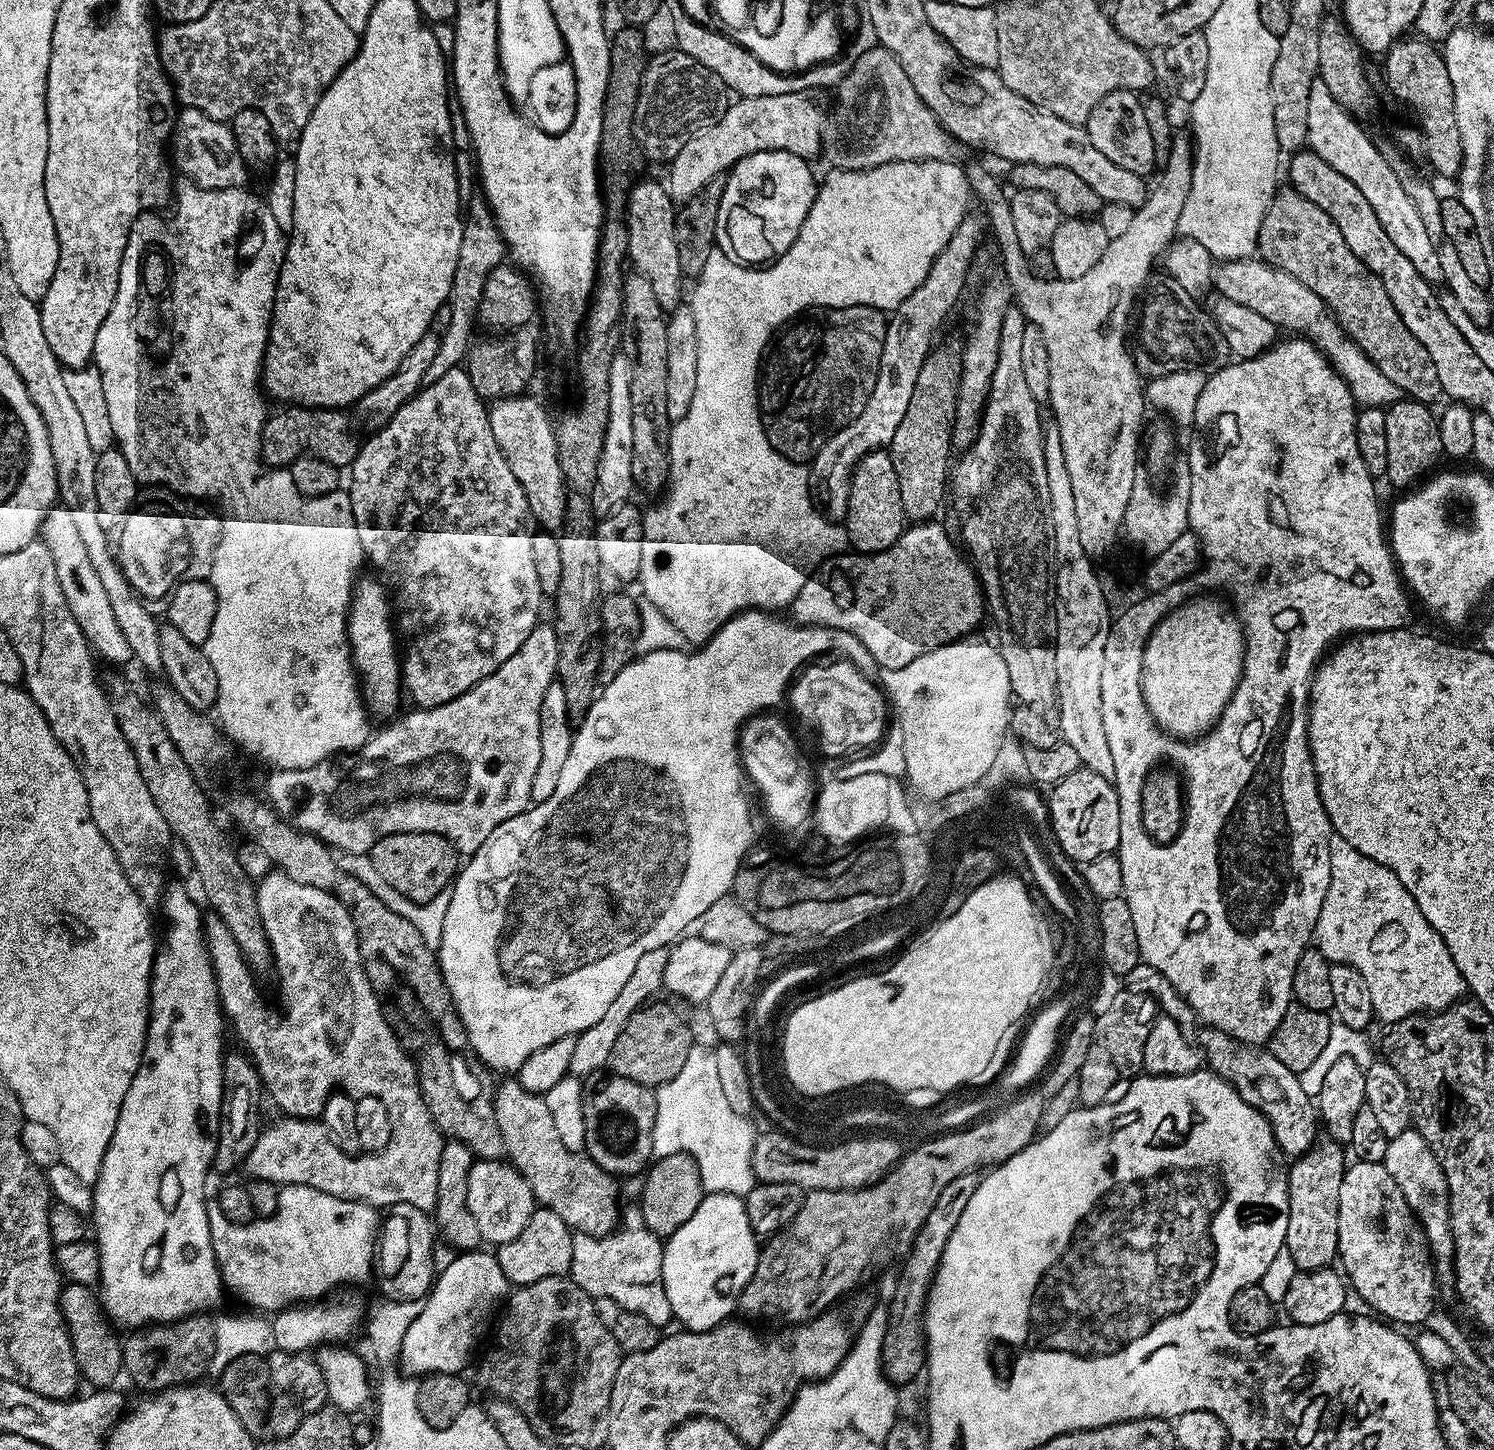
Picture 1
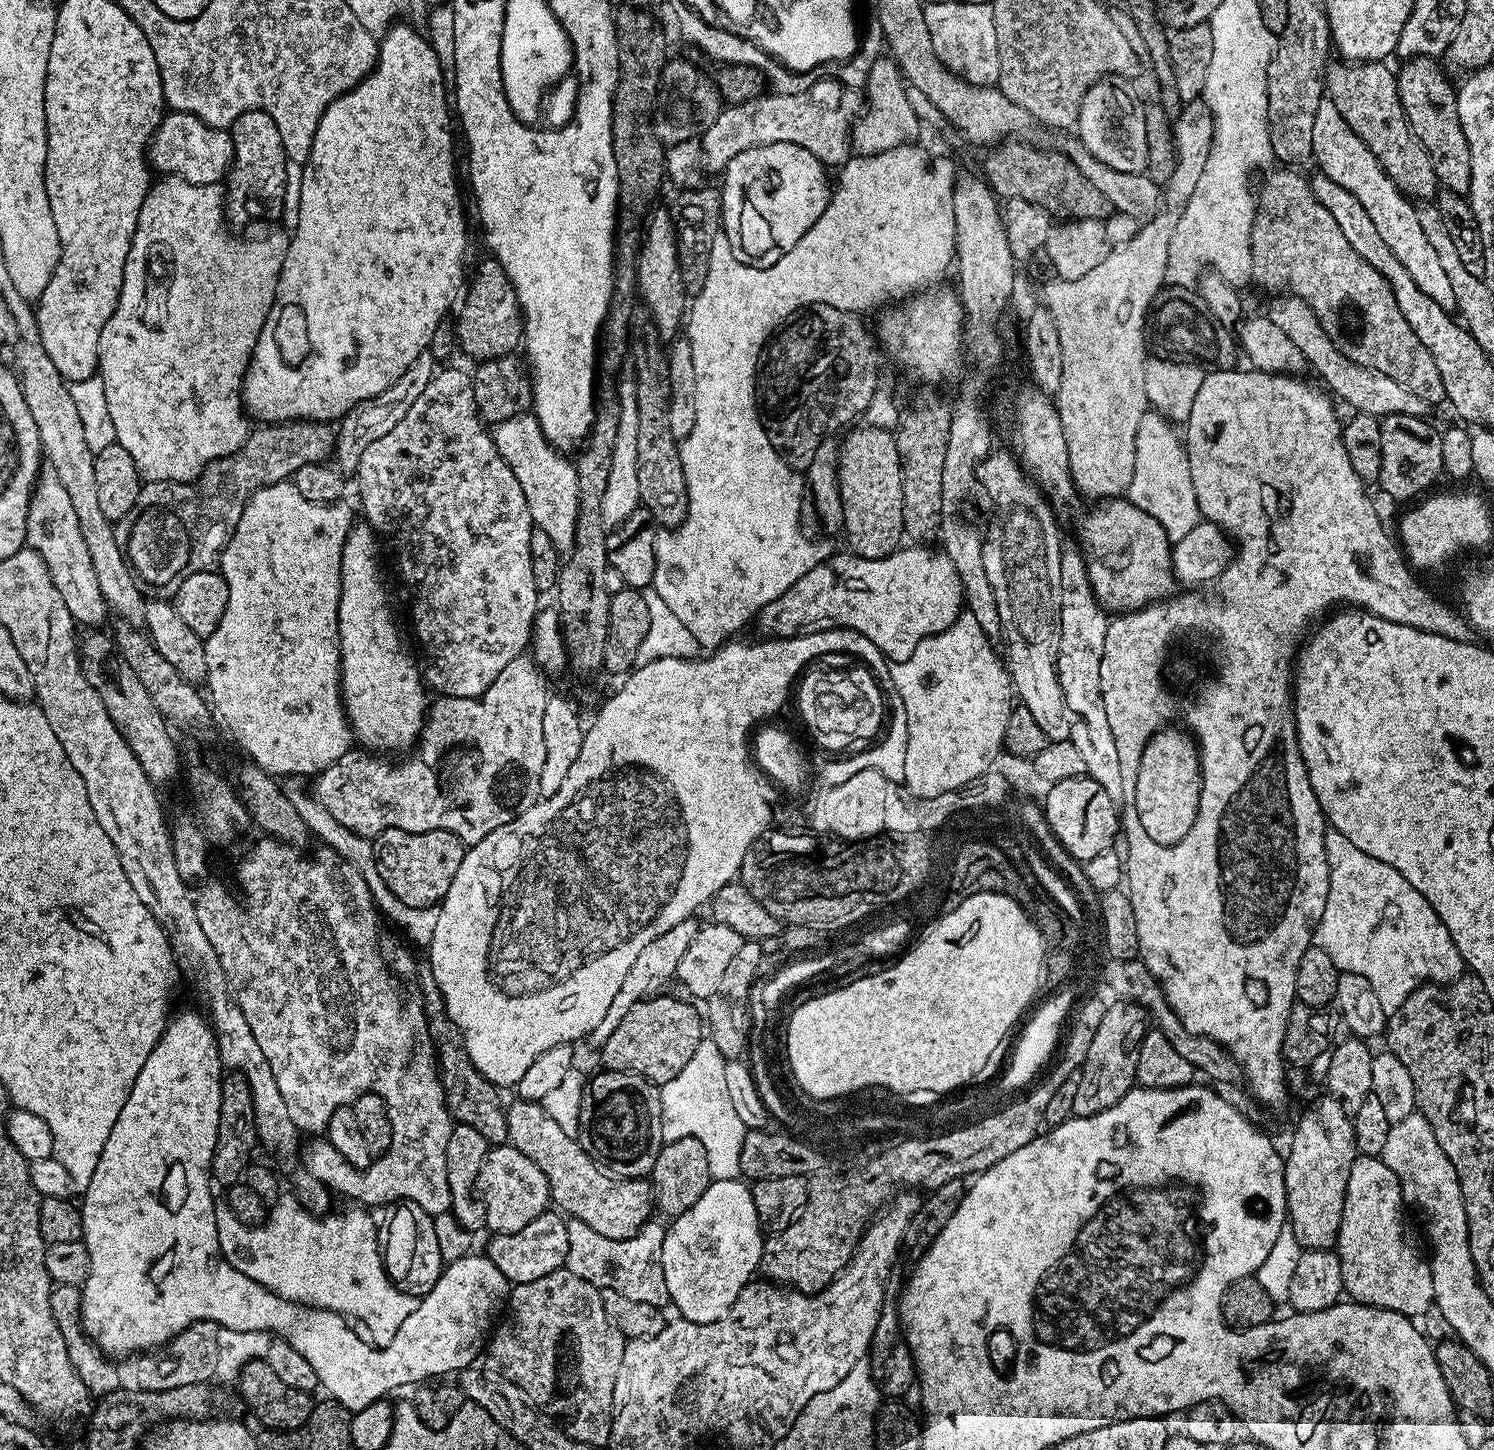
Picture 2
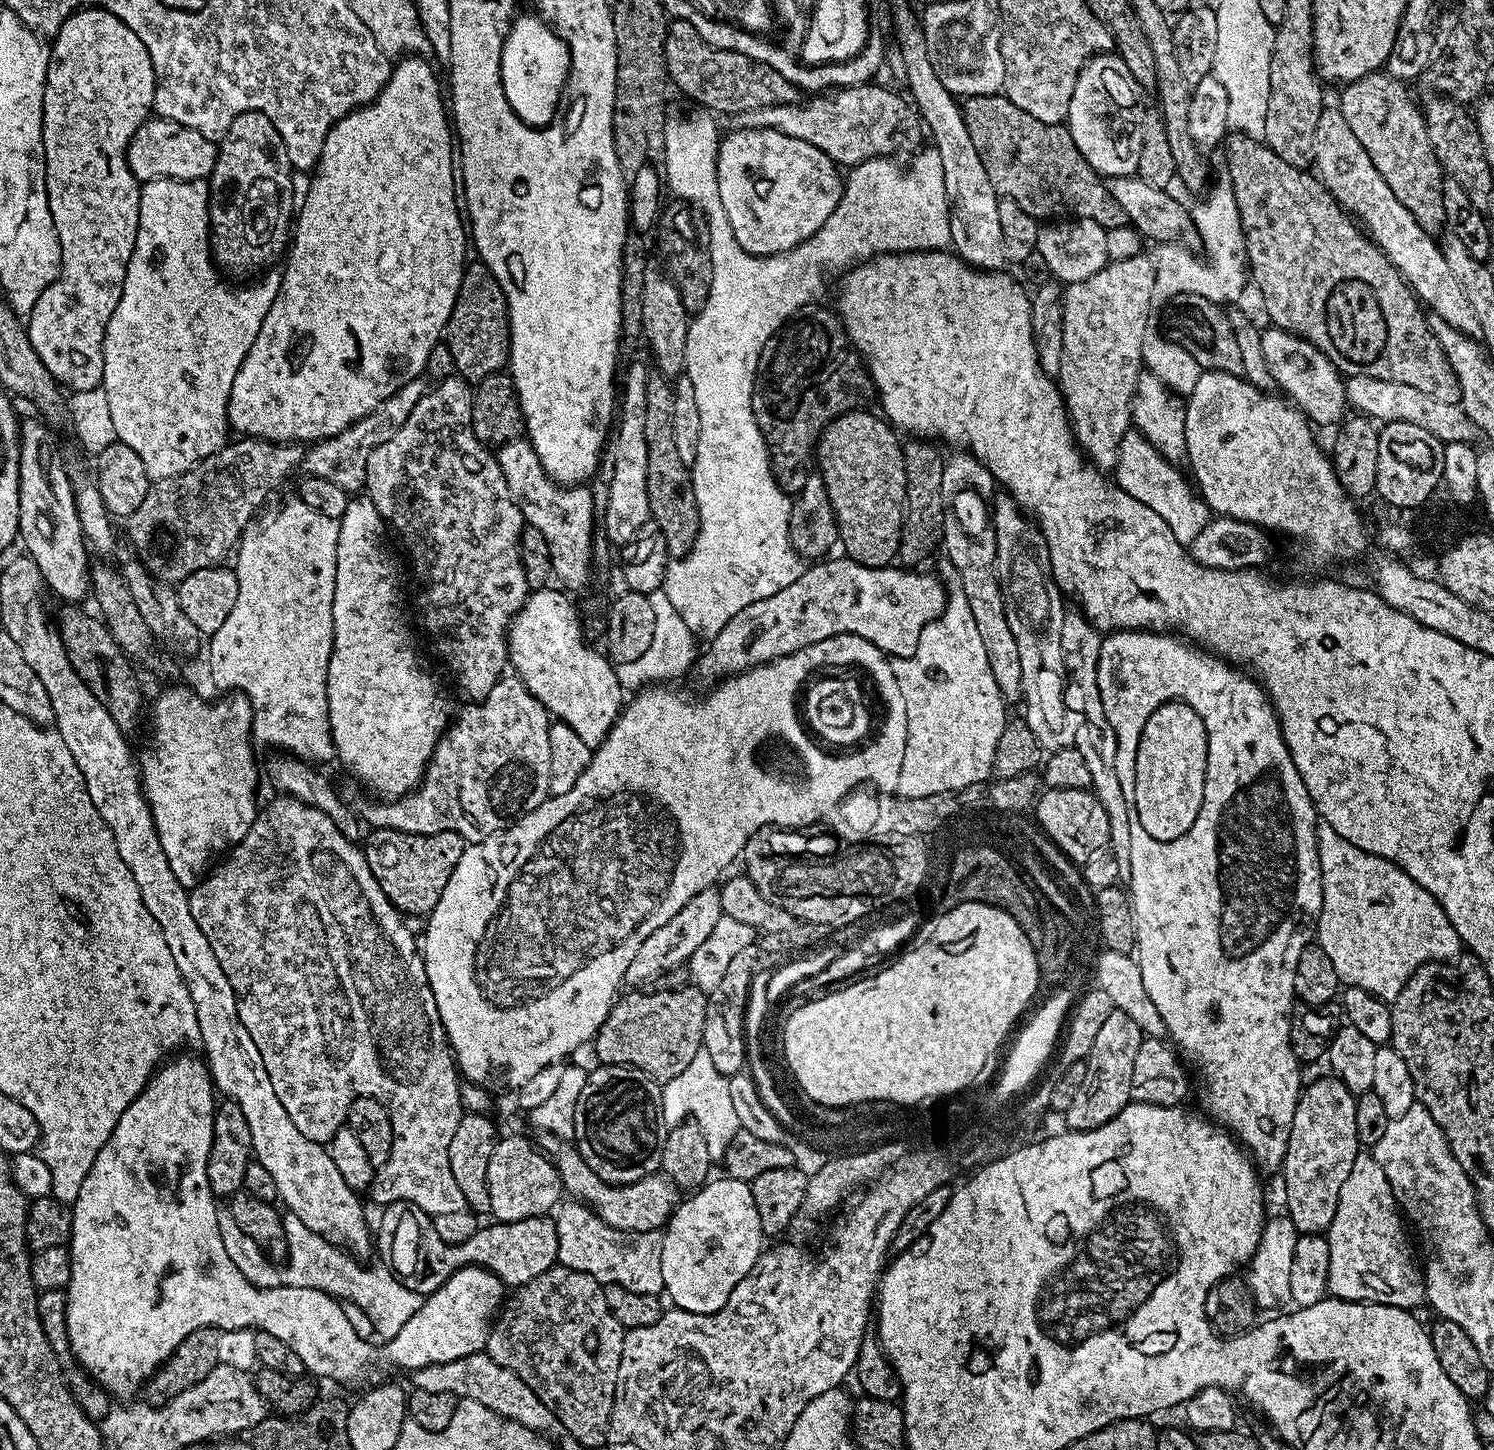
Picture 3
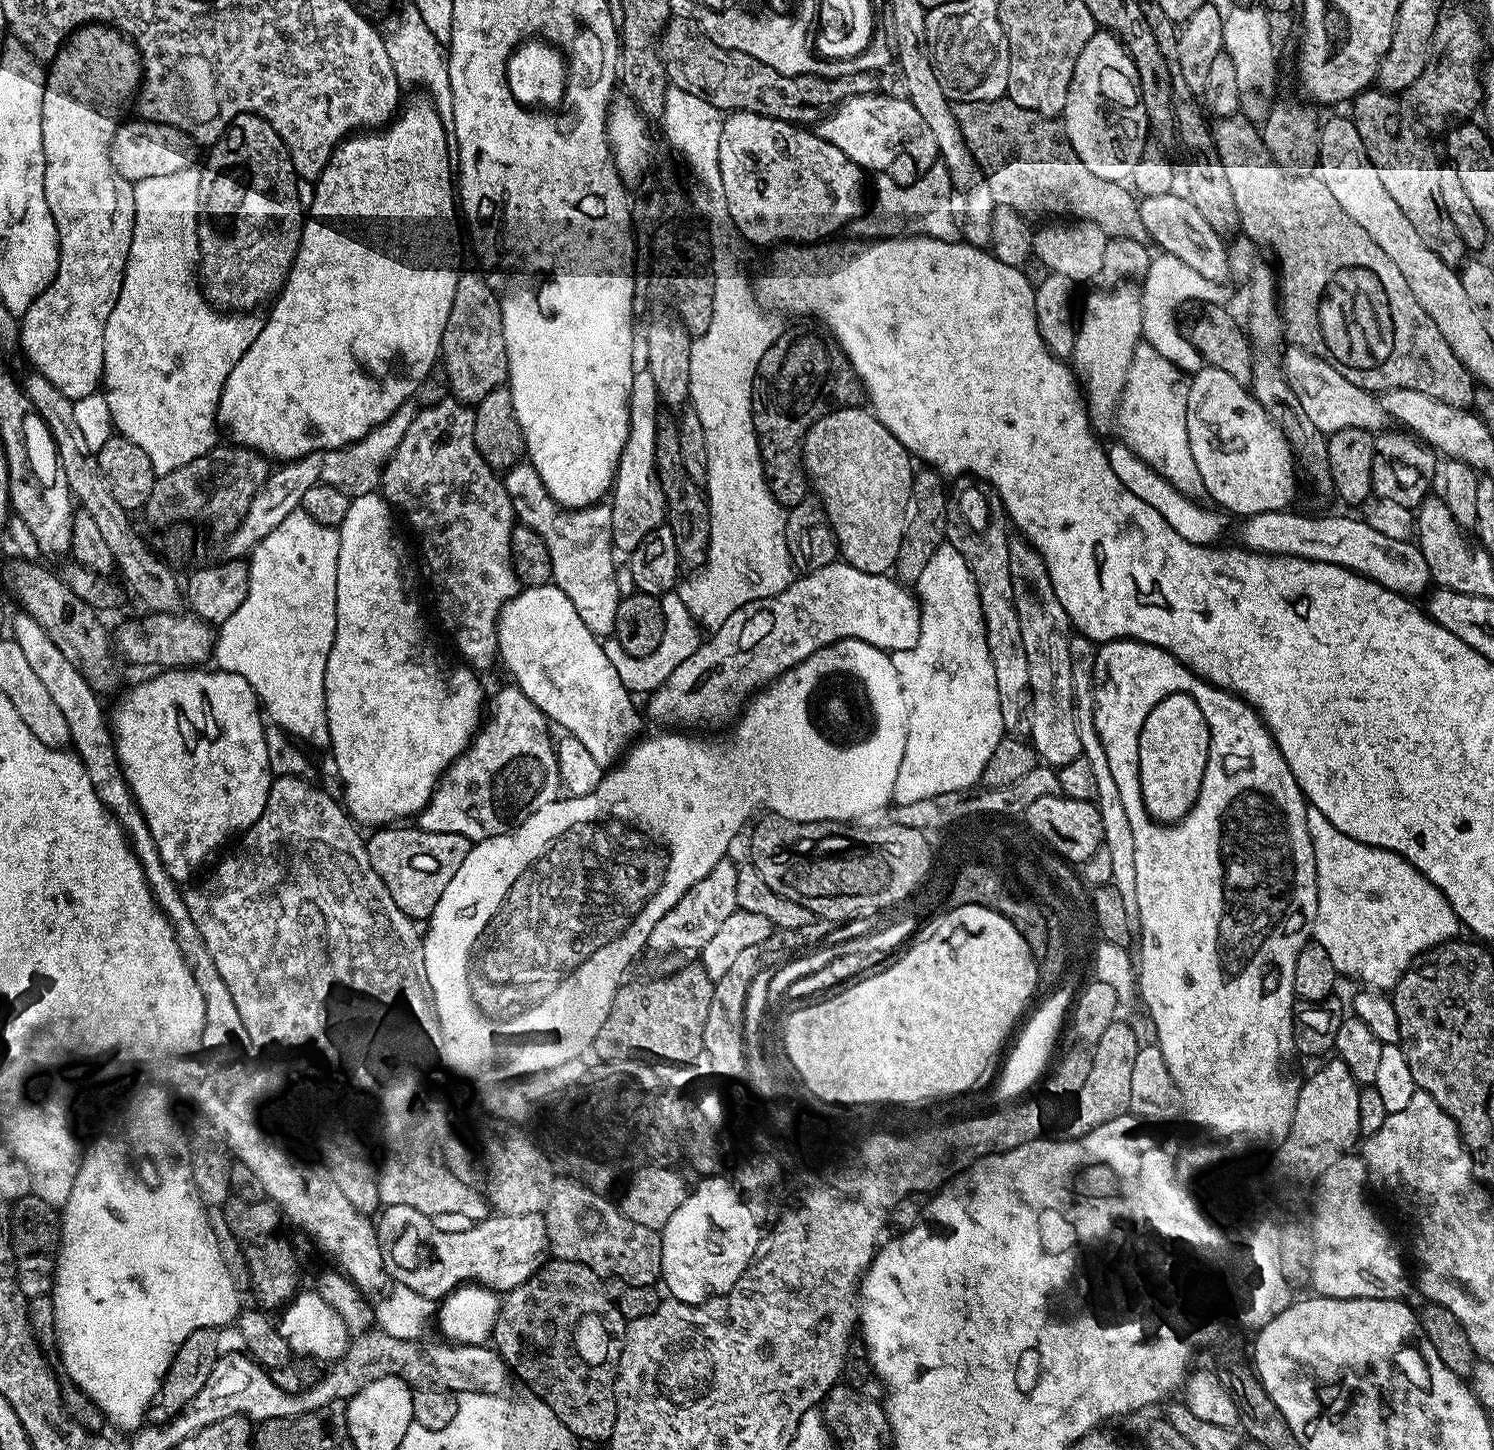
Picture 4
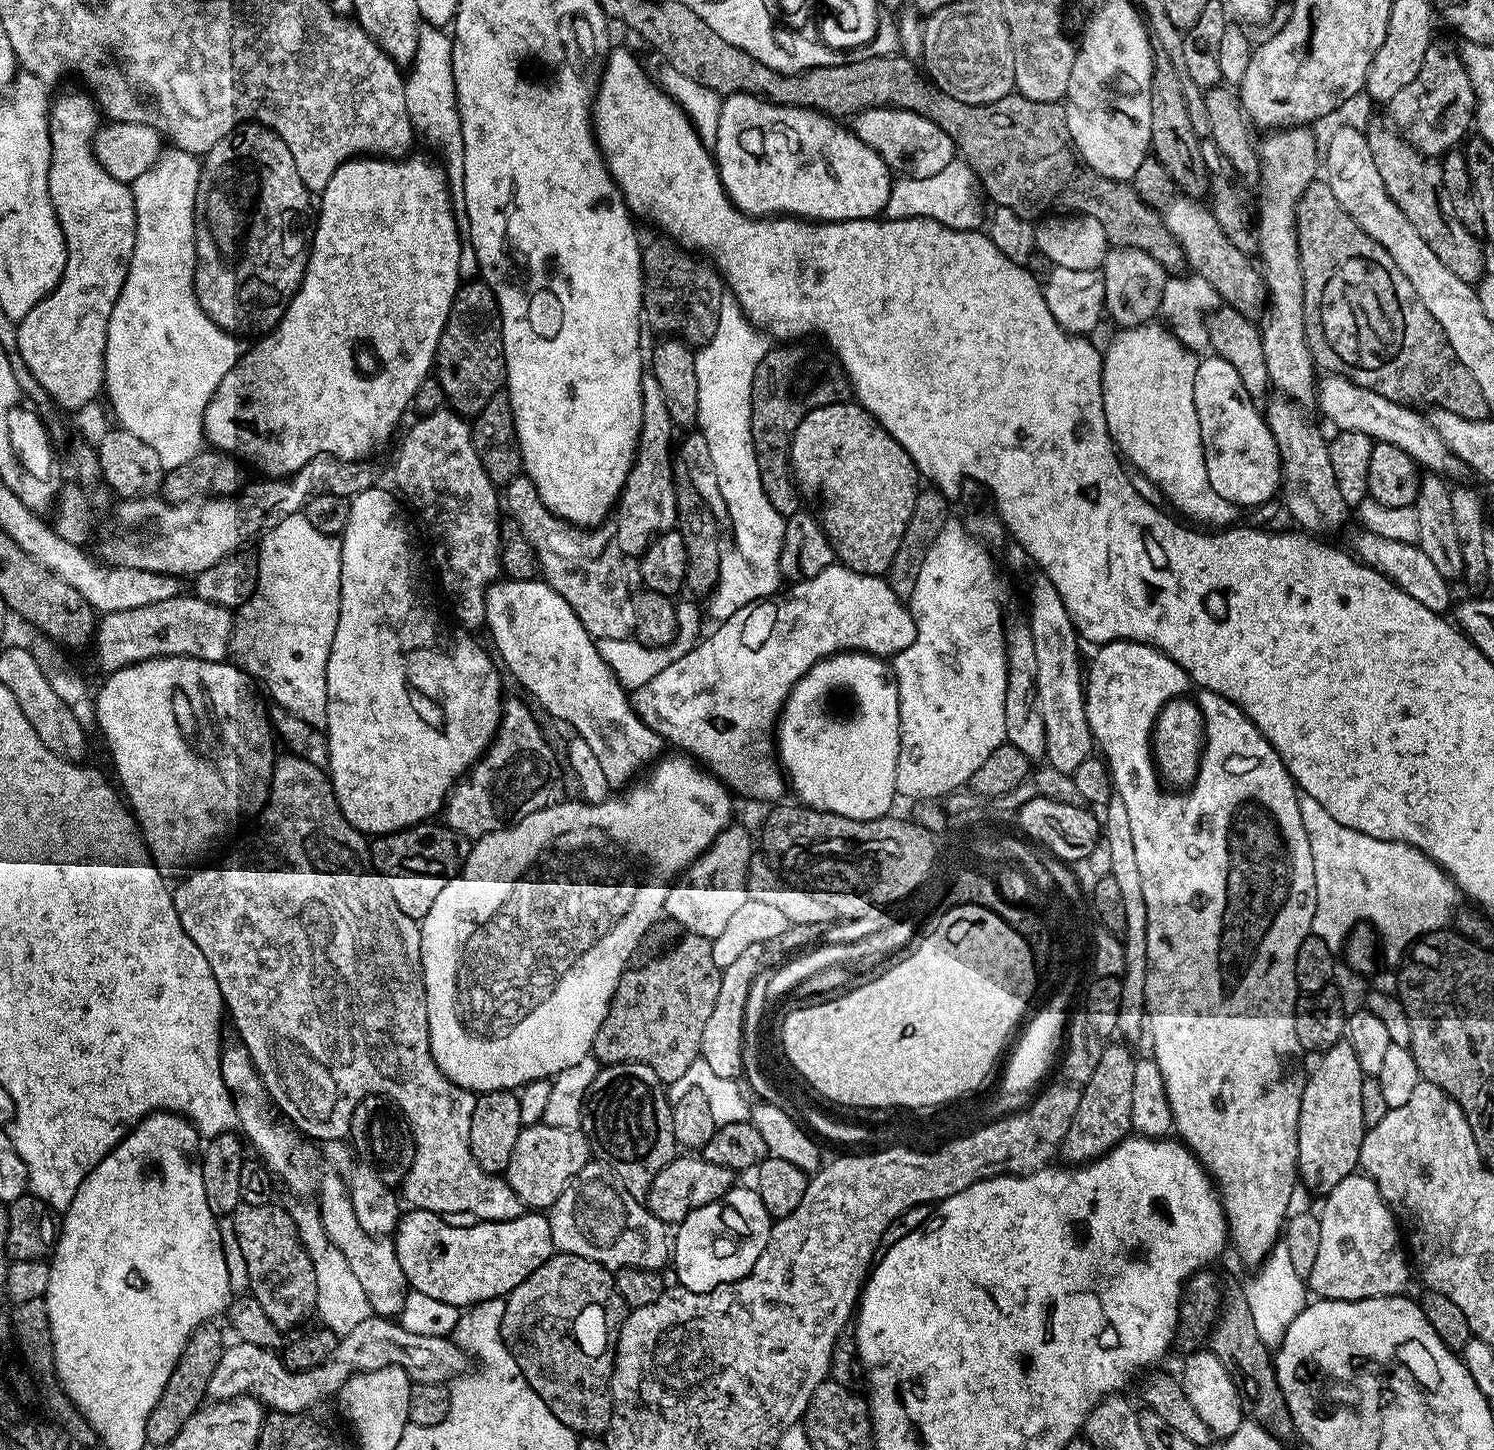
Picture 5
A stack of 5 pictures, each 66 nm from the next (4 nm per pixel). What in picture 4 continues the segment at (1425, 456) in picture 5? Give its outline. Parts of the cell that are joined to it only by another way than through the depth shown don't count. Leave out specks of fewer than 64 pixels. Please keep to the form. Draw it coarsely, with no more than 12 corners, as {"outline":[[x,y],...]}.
{"outline":[[1305,348],[1283,349],[1284,376],[1320,432],[1376,434],[1373,393]]}

